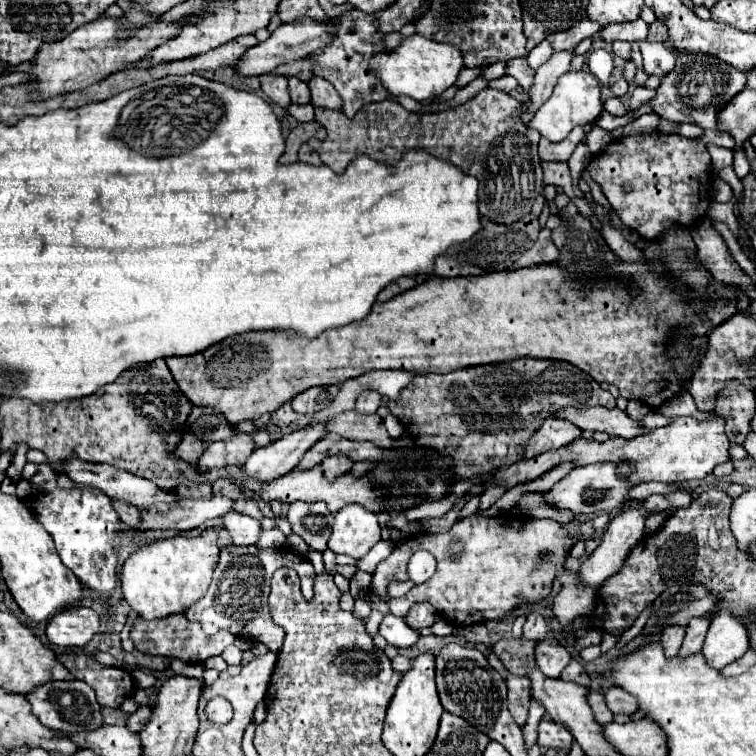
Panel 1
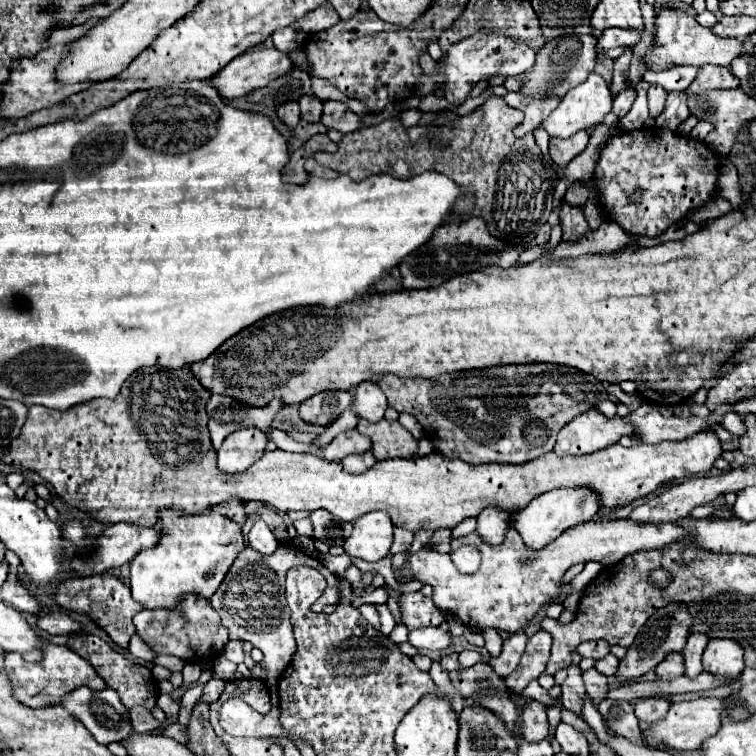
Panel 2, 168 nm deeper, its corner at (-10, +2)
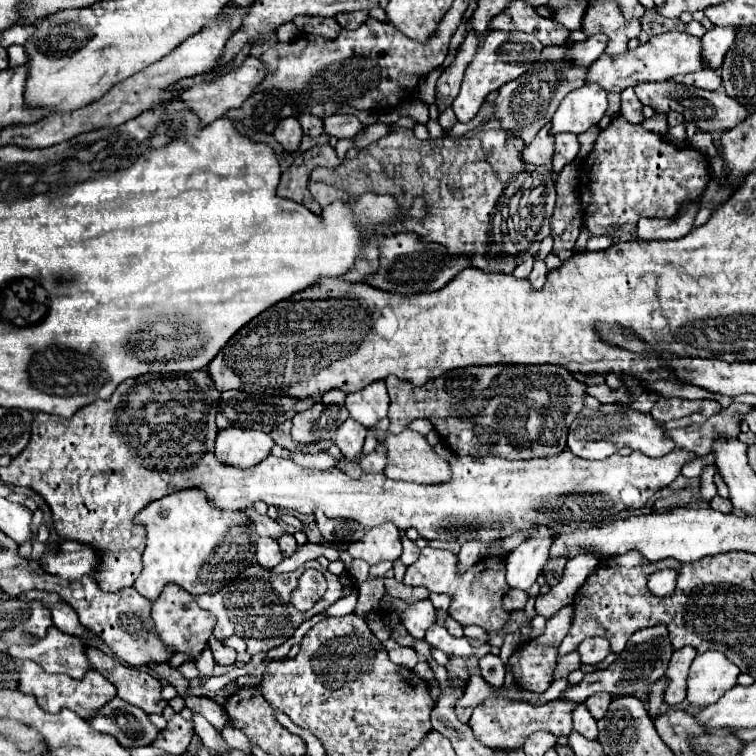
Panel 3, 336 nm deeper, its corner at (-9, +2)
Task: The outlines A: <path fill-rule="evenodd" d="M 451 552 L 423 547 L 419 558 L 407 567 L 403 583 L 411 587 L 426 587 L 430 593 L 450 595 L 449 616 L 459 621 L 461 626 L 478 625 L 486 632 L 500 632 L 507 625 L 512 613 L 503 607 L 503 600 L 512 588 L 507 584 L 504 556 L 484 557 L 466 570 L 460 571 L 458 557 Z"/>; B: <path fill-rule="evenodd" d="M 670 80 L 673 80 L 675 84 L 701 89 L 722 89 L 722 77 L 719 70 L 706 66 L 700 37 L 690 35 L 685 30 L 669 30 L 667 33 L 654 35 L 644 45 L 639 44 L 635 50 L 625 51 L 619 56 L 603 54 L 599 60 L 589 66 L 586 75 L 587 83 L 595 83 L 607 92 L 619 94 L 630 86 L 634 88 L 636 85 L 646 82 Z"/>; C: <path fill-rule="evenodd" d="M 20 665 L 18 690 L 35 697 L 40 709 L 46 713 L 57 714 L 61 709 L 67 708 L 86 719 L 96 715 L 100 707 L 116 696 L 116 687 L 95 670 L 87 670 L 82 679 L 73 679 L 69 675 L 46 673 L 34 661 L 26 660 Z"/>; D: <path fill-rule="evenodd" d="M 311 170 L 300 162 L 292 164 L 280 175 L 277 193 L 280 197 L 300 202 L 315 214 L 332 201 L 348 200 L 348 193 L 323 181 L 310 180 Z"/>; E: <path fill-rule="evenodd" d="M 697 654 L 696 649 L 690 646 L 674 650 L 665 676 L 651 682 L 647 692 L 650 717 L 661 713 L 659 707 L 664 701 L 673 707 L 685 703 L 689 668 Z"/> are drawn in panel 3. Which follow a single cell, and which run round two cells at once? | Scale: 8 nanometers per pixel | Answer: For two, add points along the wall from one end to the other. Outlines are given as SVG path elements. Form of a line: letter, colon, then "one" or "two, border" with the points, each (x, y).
A: one
B: two, border (706, 68), (679, 73), (672, 79)
C: one
D: two, border (310, 180), (307, 183), (308, 190), (321, 207)
E: two, border (665, 675), (667, 683), (663, 691), (664, 700)

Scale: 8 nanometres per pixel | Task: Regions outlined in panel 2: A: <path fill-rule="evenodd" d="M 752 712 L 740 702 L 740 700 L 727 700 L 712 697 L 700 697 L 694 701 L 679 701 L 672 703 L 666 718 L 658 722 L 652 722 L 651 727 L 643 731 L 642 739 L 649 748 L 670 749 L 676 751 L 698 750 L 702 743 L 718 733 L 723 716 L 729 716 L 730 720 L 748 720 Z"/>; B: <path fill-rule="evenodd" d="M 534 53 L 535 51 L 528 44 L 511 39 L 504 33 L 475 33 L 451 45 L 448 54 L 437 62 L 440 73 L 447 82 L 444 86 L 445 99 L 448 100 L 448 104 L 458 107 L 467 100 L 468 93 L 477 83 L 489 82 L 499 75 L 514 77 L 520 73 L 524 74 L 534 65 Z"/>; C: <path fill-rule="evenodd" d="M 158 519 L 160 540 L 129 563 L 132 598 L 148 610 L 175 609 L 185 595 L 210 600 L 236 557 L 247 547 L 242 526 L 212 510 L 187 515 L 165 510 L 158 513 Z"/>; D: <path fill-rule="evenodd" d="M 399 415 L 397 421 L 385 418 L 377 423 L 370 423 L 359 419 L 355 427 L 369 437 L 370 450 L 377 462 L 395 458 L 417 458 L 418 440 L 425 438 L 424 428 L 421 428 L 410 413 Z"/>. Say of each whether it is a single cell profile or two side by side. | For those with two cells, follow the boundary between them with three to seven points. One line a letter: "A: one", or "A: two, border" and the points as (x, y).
A: one
B: one
C: one
D: two, border (397, 421), (407, 430), (417, 440)

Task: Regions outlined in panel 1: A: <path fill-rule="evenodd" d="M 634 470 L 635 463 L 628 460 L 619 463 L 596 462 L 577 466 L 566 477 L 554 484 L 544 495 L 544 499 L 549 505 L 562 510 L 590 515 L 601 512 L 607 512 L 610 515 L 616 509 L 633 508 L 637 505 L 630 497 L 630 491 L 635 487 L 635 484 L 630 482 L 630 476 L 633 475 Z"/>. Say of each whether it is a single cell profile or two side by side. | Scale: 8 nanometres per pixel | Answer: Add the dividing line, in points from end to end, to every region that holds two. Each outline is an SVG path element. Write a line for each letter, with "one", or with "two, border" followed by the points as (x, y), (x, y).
A: one

